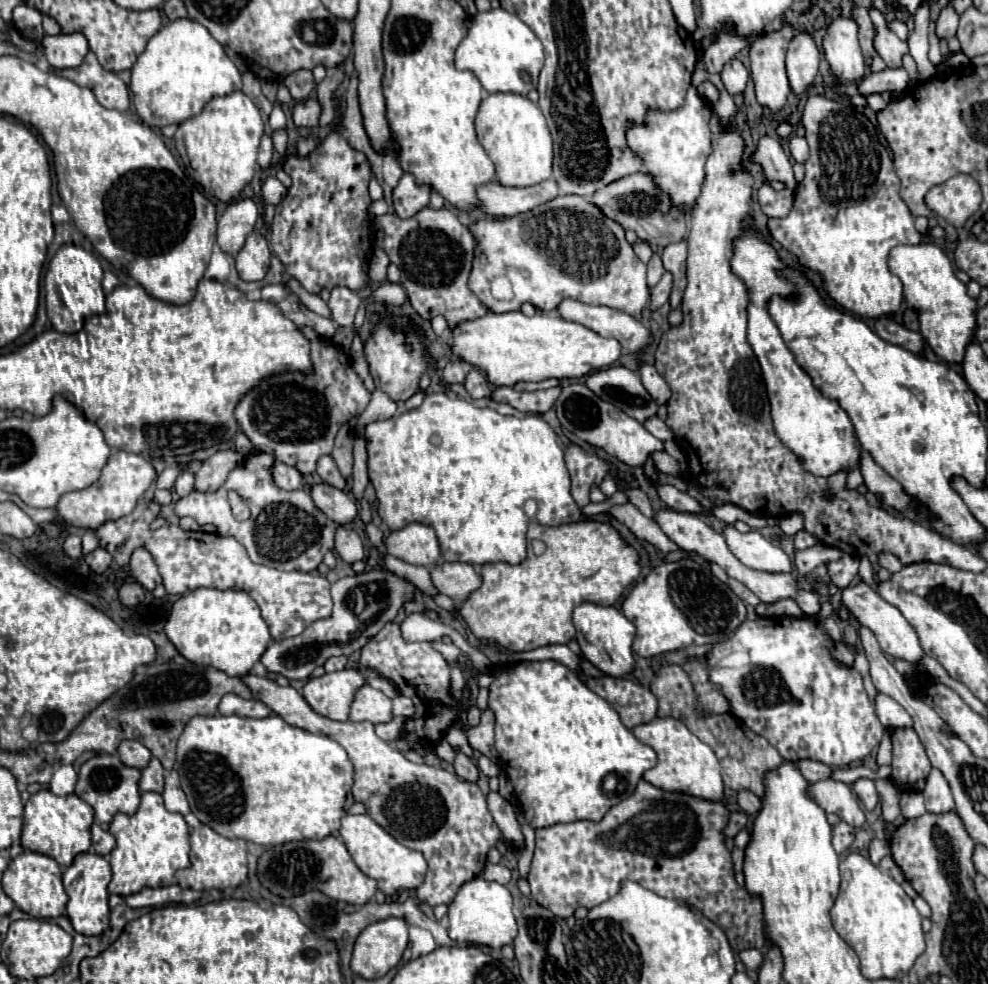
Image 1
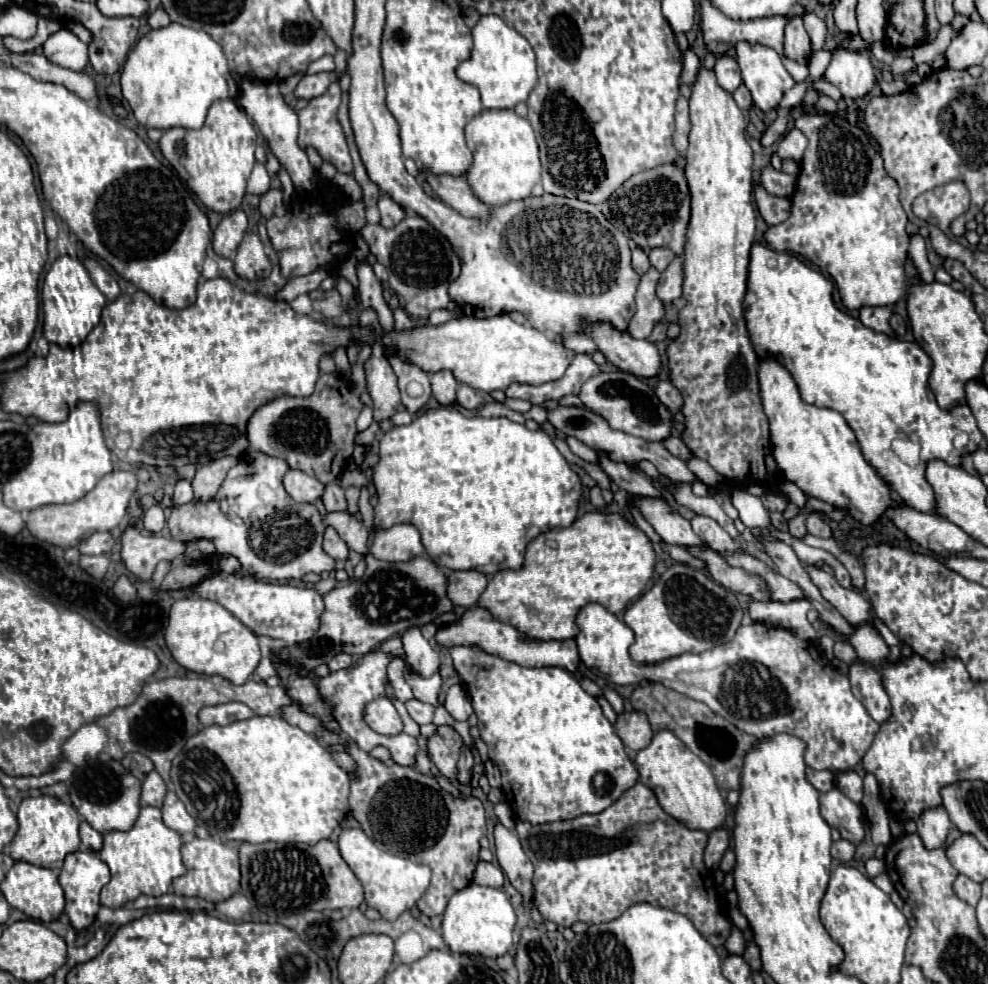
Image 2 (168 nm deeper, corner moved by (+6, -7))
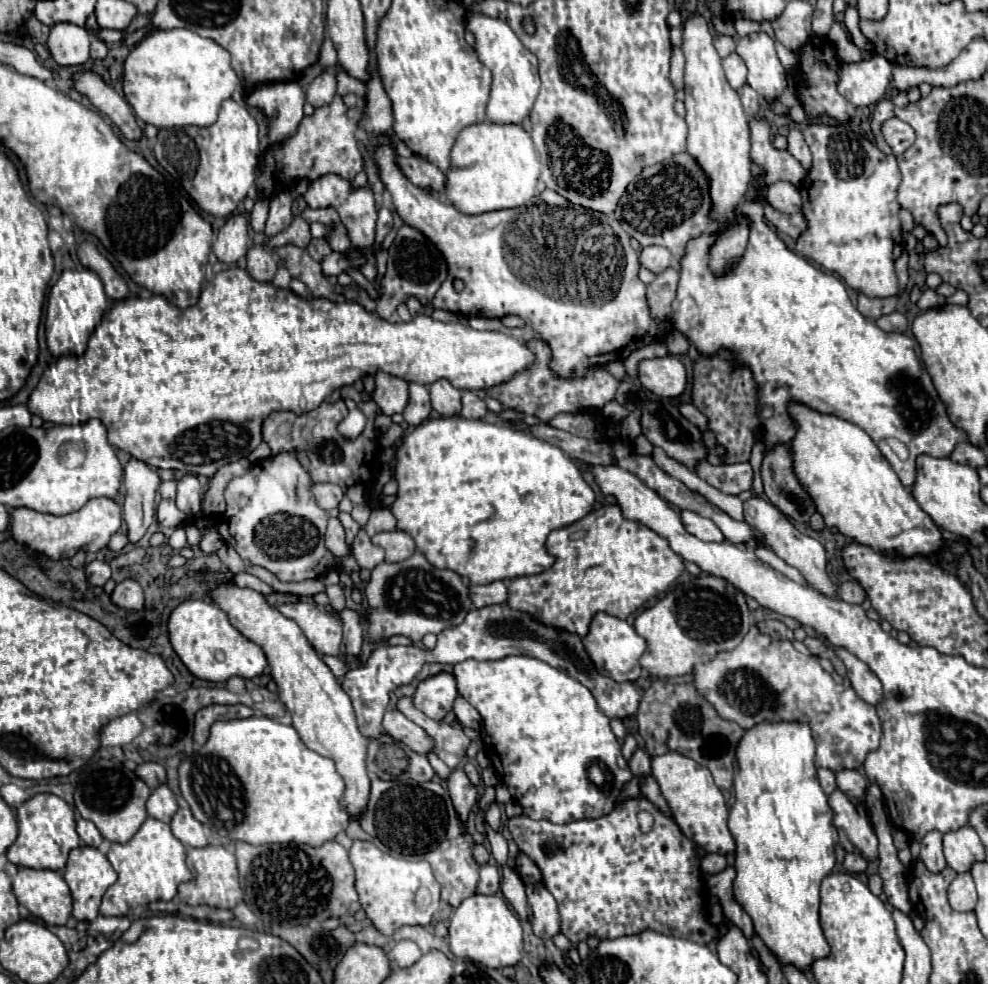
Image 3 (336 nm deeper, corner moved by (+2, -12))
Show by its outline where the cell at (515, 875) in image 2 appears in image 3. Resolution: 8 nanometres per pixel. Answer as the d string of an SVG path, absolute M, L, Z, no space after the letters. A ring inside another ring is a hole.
M525 883L525 893L531 905L531 925L537 937L553 937L559 933L559 913L553 895L543 883Z

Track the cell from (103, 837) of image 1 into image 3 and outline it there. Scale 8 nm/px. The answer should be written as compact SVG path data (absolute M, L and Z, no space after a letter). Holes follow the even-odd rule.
M79 819L77 821L77 833L79 833L81 841L85 845L89 845L89 847L99 847L101 841L103 841L101 833L97 831L97 827L91 821L85 821L85 819Z

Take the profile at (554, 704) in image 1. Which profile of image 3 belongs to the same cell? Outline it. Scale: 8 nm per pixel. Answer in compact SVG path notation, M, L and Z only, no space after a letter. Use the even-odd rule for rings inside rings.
M525 655L499 661L467 659L453 667L453 675L459 695L479 711L483 719L481 739L485 753L493 761L501 783L523 807L523 815L551 823L569 823L601 817L615 807L625 783L633 779L633 773L609 727L609 717L597 707L589 689L563 671Z

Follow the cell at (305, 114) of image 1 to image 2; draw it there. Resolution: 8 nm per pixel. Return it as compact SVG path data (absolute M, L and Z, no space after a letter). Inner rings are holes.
M331 84L329 90L323 96L317 96L313 100L309 100L309 104L299 110L299 138L297 144L299 148L315 148L317 154L321 156L321 160L331 162L339 172L343 174L351 174L353 172L353 162L349 156L349 148L347 148L347 140L343 134L343 128L337 120L337 108L341 104L341 88L339 84Z

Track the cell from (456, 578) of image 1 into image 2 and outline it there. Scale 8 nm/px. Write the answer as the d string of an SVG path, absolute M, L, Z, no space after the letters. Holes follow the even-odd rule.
M467 570L467 572L453 572L449 576L449 590L447 594L451 596L451 602L455 606L463 608L473 608L479 602L479 596L487 588L487 576L477 572L477 570Z

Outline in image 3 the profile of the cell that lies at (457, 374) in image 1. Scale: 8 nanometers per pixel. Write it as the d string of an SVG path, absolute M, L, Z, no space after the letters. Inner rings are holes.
M439 379L433 385L429 385L429 393L431 405L439 415L451 417L461 411L461 391L455 389L447 379Z

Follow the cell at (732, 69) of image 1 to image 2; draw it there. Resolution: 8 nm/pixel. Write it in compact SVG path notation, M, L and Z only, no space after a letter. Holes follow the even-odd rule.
M723 54L717 64L715 64L715 74L717 74L717 82L723 90L733 92L739 84L741 84L741 72L739 72L739 64L733 56Z

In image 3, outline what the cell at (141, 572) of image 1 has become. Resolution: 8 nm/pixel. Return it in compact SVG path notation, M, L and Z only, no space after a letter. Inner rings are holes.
M131 459L125 467L125 503L123 515L127 523L129 543L137 543L155 521L155 495L161 485L157 473L143 461Z

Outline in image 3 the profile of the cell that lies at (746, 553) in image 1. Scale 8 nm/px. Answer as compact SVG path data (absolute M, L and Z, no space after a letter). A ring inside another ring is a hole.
M681 511L681 521L683 521L685 529L691 535L699 537L701 541L715 541L715 543L725 541L721 529L707 517L701 517L701 515L693 513L693 511Z

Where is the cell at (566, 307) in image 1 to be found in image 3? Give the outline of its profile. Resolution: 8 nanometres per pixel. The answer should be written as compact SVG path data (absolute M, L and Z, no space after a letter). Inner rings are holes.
M675 355L643 359L637 377L645 389L659 397L679 397L687 385L687 371Z

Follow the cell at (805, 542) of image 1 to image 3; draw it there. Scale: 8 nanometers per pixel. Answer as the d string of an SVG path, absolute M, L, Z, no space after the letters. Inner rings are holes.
M777 445L771 453L765 453L761 477L765 495L781 513L797 523L809 521L809 517L815 513L815 505L791 469L791 455L787 445Z

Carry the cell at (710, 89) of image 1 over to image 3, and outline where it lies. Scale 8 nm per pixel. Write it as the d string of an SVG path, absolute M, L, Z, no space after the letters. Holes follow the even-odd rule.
M679 47L673 49L673 57L671 57L671 81L675 85L675 89L683 89L683 69L685 69L685 57L683 51Z

